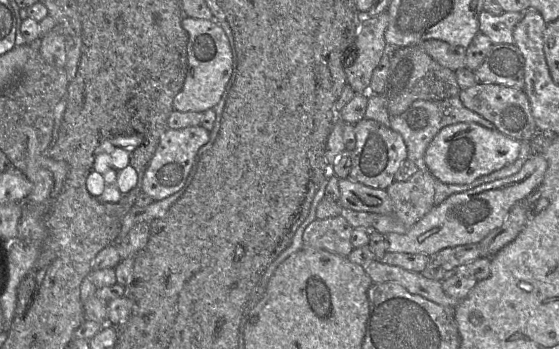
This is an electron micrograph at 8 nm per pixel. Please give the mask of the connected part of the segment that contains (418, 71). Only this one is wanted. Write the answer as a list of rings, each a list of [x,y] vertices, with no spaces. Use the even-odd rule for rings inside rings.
[[[420,45],[393,48],[390,52],[390,69],[382,94],[390,116],[403,114],[416,100],[444,100],[459,96],[460,91],[455,71],[437,63]]]

